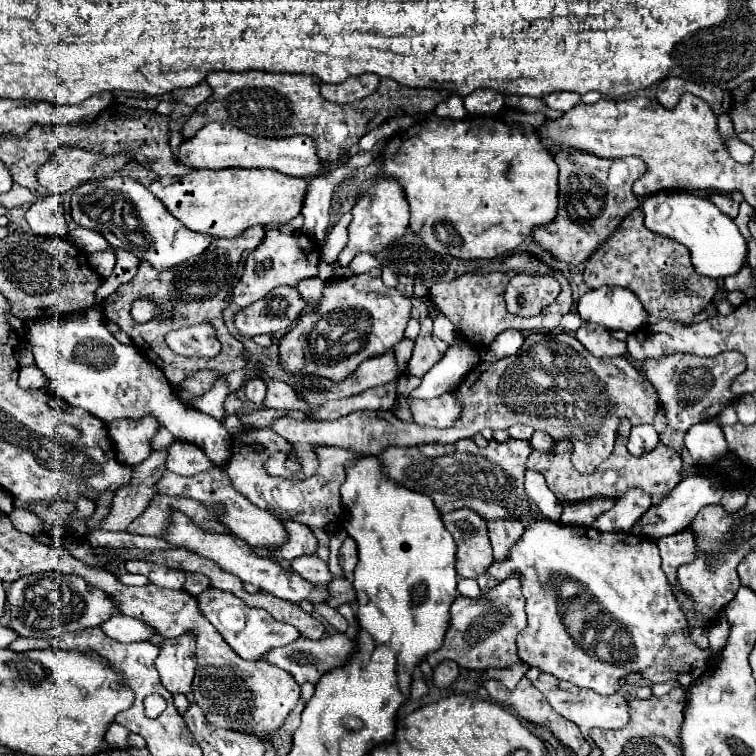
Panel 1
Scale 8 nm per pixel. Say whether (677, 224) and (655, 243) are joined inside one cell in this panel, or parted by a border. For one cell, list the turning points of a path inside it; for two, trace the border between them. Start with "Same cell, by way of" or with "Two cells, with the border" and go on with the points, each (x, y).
Two cells, with the border (640, 208), (643, 213), (644, 226), (648, 230), (656, 232), (656, 234), (663, 234), (686, 246), (690, 250), (694, 270), (698, 274), (703, 275)

